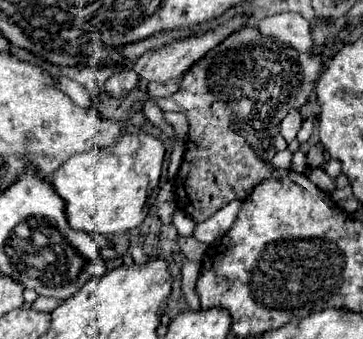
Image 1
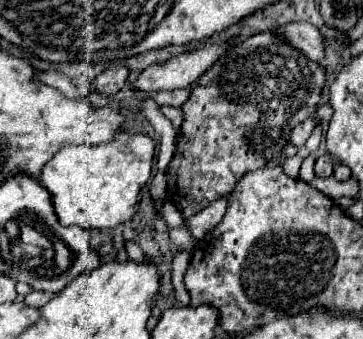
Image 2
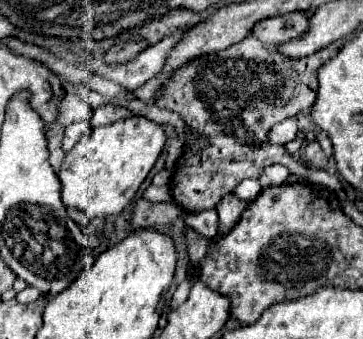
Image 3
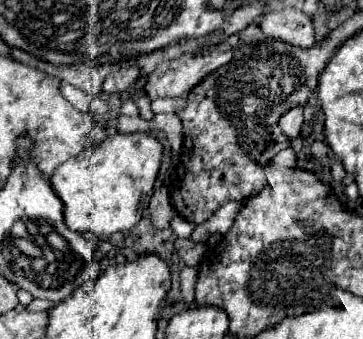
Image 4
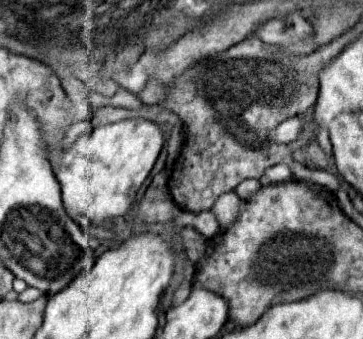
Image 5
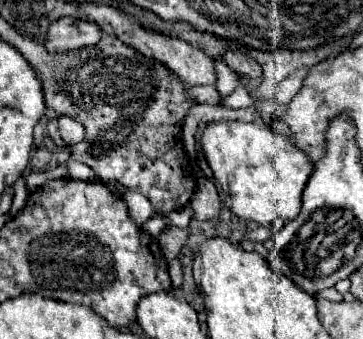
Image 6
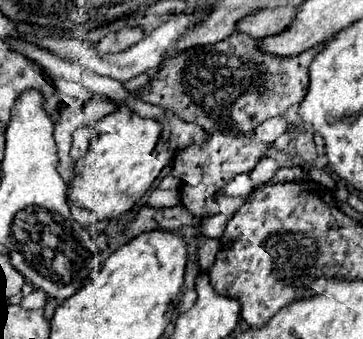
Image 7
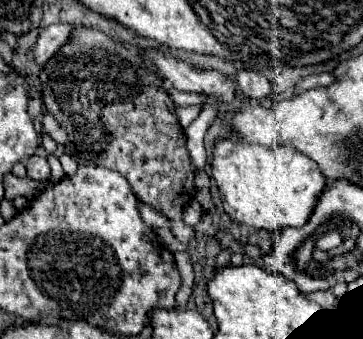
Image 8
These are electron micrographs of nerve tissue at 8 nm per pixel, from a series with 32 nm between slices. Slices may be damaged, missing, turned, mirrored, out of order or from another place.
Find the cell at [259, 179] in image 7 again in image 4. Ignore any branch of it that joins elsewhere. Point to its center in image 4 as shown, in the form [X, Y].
[286, 158]

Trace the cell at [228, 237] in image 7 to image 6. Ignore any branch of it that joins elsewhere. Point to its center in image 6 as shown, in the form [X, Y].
[139, 210]

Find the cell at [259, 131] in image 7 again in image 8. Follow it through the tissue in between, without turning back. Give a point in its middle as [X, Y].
[49, 127]

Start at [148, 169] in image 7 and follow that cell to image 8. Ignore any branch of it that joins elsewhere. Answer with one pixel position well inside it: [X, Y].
[273, 188]

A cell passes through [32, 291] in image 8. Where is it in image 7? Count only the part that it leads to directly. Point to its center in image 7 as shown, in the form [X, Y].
[286, 235]

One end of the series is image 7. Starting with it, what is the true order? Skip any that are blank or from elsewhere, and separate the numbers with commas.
7, 3, 5, 6, 4, 1, 2, 8

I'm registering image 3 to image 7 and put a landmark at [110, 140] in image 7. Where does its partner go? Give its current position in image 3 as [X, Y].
[102, 135]

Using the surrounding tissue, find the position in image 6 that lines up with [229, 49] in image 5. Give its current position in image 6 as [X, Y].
[133, 49]

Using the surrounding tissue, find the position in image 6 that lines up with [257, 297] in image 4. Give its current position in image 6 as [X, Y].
[109, 287]

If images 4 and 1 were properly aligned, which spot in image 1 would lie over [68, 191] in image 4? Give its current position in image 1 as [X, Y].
[72, 188]

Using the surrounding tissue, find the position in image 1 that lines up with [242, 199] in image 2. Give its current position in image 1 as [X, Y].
[250, 206]

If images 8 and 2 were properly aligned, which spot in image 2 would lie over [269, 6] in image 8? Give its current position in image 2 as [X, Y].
[93, 6]

